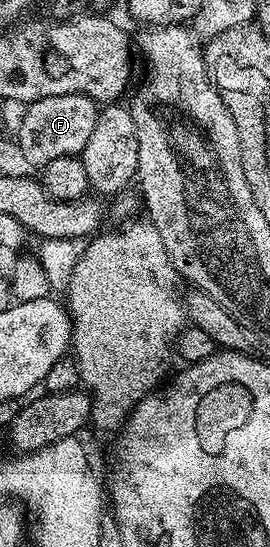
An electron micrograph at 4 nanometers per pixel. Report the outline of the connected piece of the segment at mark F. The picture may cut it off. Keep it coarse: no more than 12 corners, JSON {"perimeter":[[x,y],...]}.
{"perimeter":[[81,94],[22,109],[19,152],[42,166],[79,156],[100,105]]}

